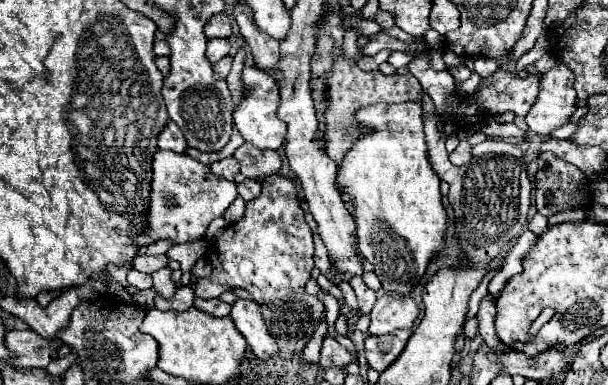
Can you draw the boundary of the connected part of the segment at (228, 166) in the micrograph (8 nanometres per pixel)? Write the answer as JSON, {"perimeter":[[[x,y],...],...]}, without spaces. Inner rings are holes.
{"perimeter":[[[234,156],[224,158],[224,160],[216,160],[210,164],[210,172],[220,176],[220,178],[226,178],[226,180],[234,180],[234,176],[240,172],[240,164]]]}

